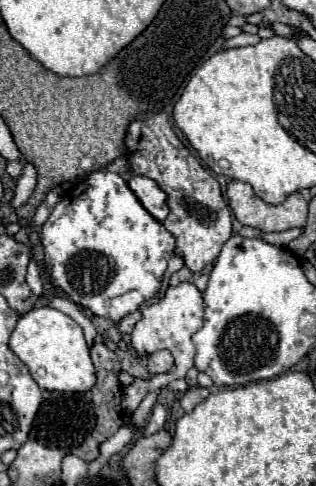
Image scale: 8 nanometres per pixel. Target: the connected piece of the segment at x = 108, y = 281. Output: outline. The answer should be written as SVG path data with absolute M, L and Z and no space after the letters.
M104 169L92 171L86 181L72 189L52 209L48 221L42 225L40 237L54 285L64 289L76 305L116 323L122 321L128 313L134 313L144 301L152 299L160 291L168 259L176 251L176 239L172 233L168 233L164 225L156 221L144 209L144 205L140 205L140 201L136 201L136 195L132 189L128 189L126 179Z

